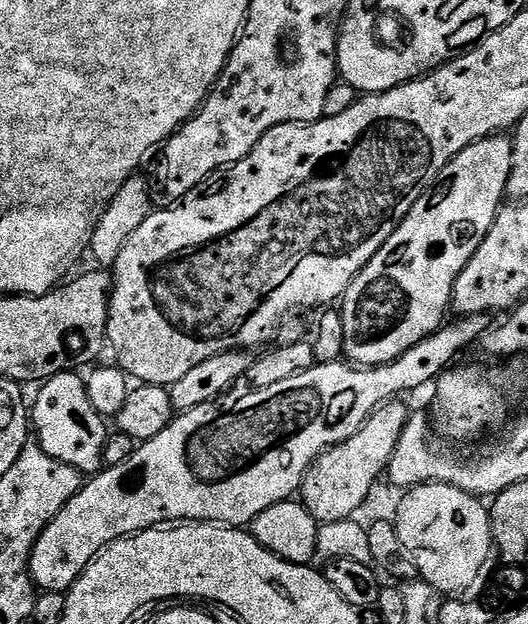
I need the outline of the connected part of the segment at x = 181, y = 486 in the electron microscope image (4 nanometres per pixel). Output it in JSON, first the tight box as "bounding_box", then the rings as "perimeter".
{"bounding_box":[31,314,493,593],"perimeter":[[[487,314],[482,316],[459,316],[455,318],[455,321],[453,320],[444,323],[442,328],[438,328],[432,336],[425,338],[417,346],[413,346],[413,350],[409,350],[401,358],[397,358],[388,364],[383,364],[380,368],[352,366],[347,362],[336,362],[333,364],[316,363],[315,367],[297,374],[297,378],[288,378],[286,382],[277,382],[277,386],[265,386],[264,388],[247,390],[244,396],[239,396],[236,400],[231,397],[231,394],[227,394],[220,399],[205,402],[188,412],[178,413],[168,428],[161,430],[161,434],[157,434],[157,438],[142,441],[136,447],[134,454],[125,462],[121,462],[121,466],[104,467],[98,474],[92,475],[84,483],[83,487],[79,489],[78,494],[59,511],[57,518],[53,518],[53,522],[49,522],[49,526],[41,534],[41,538],[35,544],[35,549],[31,555],[31,578],[35,582],[36,589],[45,592],[66,593],[67,589],[72,588],[77,582],[77,578],[83,573],[85,566],[89,566],[89,562],[93,562],[96,554],[103,548],[108,548],[111,543],[123,536],[134,536],[135,533],[144,532],[147,528],[167,526],[172,522],[210,522],[224,526],[247,526],[257,518],[257,514],[261,514],[261,510],[269,510],[269,506],[277,506],[277,502],[292,499],[302,489],[303,479],[306,478],[307,471],[311,469],[311,465],[318,460],[322,452],[336,448],[336,446],[345,443],[349,438],[353,438],[353,434],[357,434],[357,430],[363,428],[363,423],[381,405],[402,397],[399,396],[402,392],[411,392],[414,388],[423,388],[430,380],[431,383],[438,381],[439,377],[458,361],[455,359],[470,344],[471,347],[478,345],[480,338],[491,328],[493,323],[492,317]]]}

